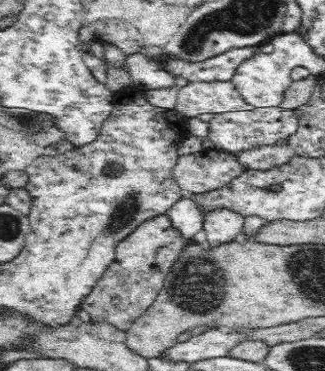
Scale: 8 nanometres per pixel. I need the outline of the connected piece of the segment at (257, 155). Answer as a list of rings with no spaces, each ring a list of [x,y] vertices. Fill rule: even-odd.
[[[277,144],[277,146],[257,146],[245,152],[235,153],[237,161],[245,170],[254,169],[267,171],[276,166],[289,163],[296,153],[287,145]]]

